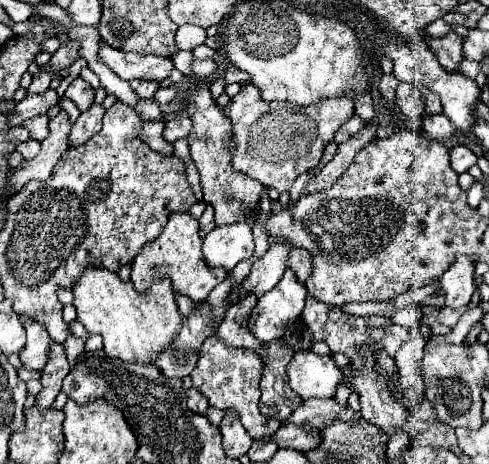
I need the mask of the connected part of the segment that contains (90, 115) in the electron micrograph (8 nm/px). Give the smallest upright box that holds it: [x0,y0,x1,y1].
[68,104,104,146]

